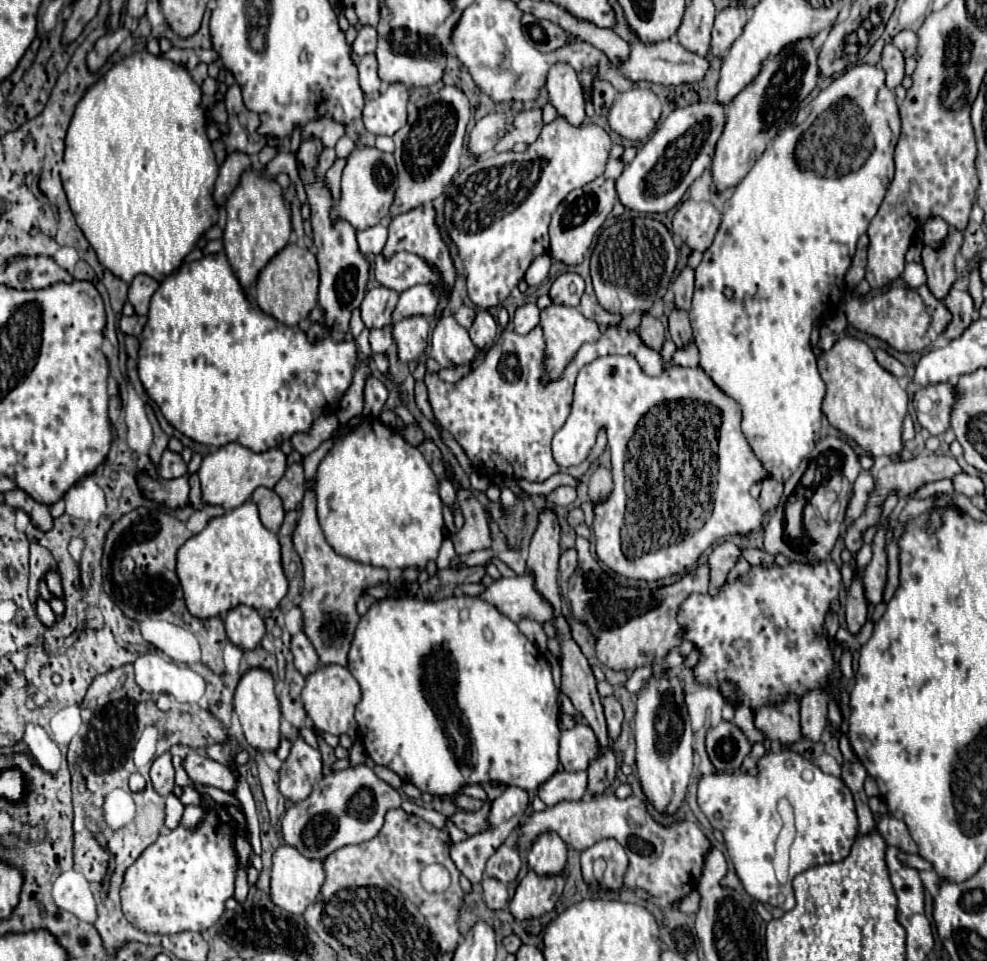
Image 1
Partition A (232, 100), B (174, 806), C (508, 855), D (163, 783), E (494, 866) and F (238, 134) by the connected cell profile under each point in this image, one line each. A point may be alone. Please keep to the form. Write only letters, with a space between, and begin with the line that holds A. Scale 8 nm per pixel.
A F
B
C E
D

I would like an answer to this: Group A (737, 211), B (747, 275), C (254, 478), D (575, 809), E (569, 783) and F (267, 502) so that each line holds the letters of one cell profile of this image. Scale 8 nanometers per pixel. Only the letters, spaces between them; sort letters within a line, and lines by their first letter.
A B
C
D
E
F

